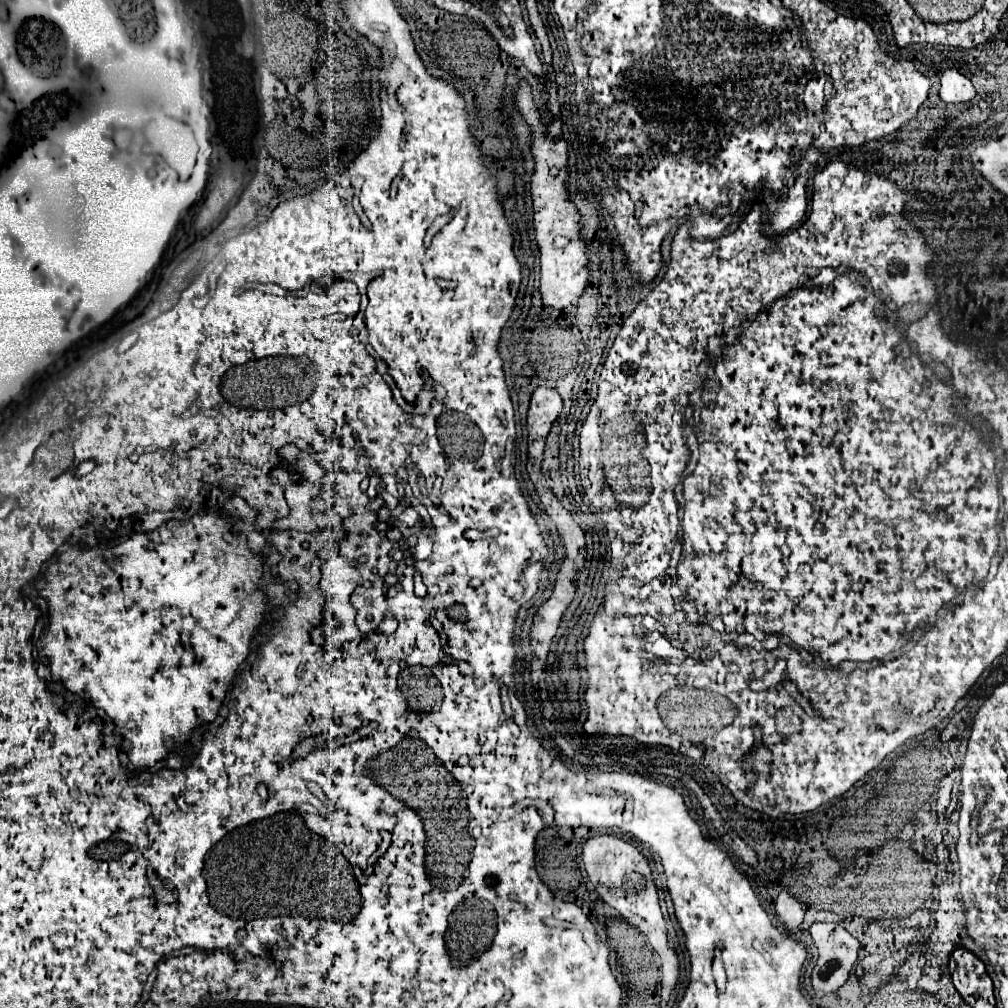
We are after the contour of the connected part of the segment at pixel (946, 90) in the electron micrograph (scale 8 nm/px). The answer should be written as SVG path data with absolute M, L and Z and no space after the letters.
M947 69L941 75L939 97L945 103L965 103L975 97L975 89L973 89L973 83L961 71Z

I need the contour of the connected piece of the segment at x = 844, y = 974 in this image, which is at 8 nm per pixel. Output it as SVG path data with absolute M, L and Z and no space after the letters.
M813 923L809 935L819 951L819 961L811 973L811 985L821 993L837 991L847 981L857 961L859 941L837 923Z

